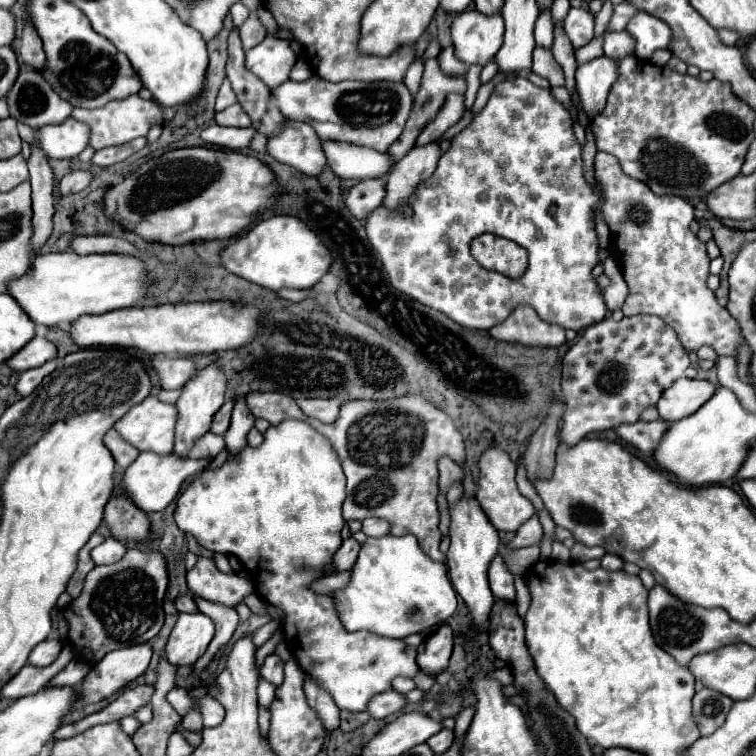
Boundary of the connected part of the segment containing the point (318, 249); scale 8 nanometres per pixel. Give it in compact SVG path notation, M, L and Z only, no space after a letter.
M288 215L270 217L256 223L220 251L220 265L226 271L272 291L280 291L284 287L310 289L330 269L330 263L332 255L322 239L318 239L318 235L310 231L300 219Z

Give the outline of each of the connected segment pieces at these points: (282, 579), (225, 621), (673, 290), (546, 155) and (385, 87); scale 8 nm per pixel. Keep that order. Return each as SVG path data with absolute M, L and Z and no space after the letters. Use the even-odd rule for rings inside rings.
M286 419L276 427L268 427L260 447L246 447L236 459L226 461L218 471L206 469L200 473L178 497L174 519L184 533L192 533L208 551L228 551L230 555L238 557L256 585L256 595L284 611L284 643L294 661L298 661L302 673L324 687L340 709L366 711L366 705L374 695L392 689L392 681L396 677L414 679L420 669L416 665L416 647L366 631L346 631L342 621L338 621L334 599L330 595L318 595L312 591L312 583L326 575L324 567L332 563L338 545L342 545L340 531L344 527L344 489L346 477L330 441L306 421Z
M194 597L194 599L196 599L196 603L198 603L198 609L200 609L204 615L208 615L208 617L214 621L214 625L216 625L216 635L214 635L212 643L208 645L206 653L204 653L204 655L196 661L196 665L192 667L192 675L194 675L196 679L200 679L202 671L208 667L208 663L214 659L214 655L216 655L222 647L226 647L228 641L232 639L232 635L234 635L240 619L238 619L238 613L236 613L234 609L228 609L228 607L224 607L224 605L218 605L218 603L200 599L200 597Z
M596 153L594 169L596 179L606 189L604 217L610 225L612 245L618 249L620 269L630 289L622 313L662 317L678 333L678 339L688 351L708 345L718 355L738 353L738 345L746 341L738 329L738 321L730 317L728 309L718 305L714 291L706 285L710 257L706 255L706 245L690 229L690 223L696 219L694 207L682 197L654 195L642 181L626 177L618 159L610 153Z
M512 77L512 79L504 79L500 83L494 85L492 95L486 103L486 107L470 121L470 125L460 131L452 141L450 141L450 149L440 157L436 171L432 173L432 177L428 181L424 181L418 187L418 193L412 197L412 209L416 211L416 215L412 215L410 219L406 217L398 217L394 213L388 213L384 209L384 205L380 205L374 213L370 213L370 217L366 219L366 233L370 243L374 245L376 253L382 259L384 271L392 283L394 289L398 289L400 293L406 293L410 299L420 301L426 307L438 309L440 313L446 313L446 317L450 317L452 321L456 321L458 325L464 325L466 329L492 329L494 325L506 321L506 317L518 307L518 303L528 303L536 309L536 313L544 319L550 321L554 325L564 325L564 329L574 329L574 331L582 331L598 321L602 321L608 313L608 307L604 303L604 293L596 283L596 277L592 275L592 269L600 263L600 241L598 241L598 233L594 229L594 191L592 185L584 179L584 169L582 169L582 145L576 141L574 131L572 131L572 117L570 113L550 95L548 89L540 89L536 85L532 85L526 77ZM482 233L492 233L492 235L500 235L506 239L516 241L518 245L522 245L528 251L528 269L526 273L516 281L510 279L502 273L496 271L488 271L484 269L470 253L470 243L472 239L476 239Z
M312 75L306 81L284 81L276 87L274 97L280 111L290 121L306 121L320 139L348 141L376 151L386 151L402 133L412 109L412 97L404 83L362 83L362 81L324 81Z

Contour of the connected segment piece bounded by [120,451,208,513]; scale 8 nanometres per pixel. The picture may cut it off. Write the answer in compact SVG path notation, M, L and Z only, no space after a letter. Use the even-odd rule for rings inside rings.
M140 453L138 459L124 471L124 479L120 483L120 489L124 493L128 493L132 497L132 501L136 503L138 509L142 509L144 513L156 513L156 511L164 511L174 497L178 495L182 483L186 481L186 477L192 477L196 473L200 473L204 467L208 465L208 461L196 461L196 459L180 459L174 453L170 455L156 455L156 453Z

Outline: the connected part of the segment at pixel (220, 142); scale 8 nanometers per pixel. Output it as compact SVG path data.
M210 125L206 127L200 137L206 143L218 145L218 147L226 147L226 149L248 149L252 139L254 139L254 127L246 127L246 129L234 129L234 127L220 127L220 125Z

